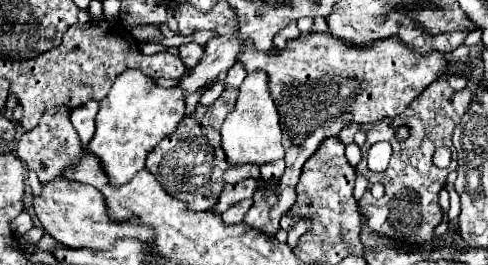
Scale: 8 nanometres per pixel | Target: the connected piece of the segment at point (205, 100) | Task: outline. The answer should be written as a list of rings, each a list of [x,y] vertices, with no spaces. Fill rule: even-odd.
[[[218,80],[214,86],[210,86],[210,88],[204,92],[204,96],[200,98],[200,102],[202,102],[202,104],[206,104],[206,106],[214,104],[214,102],[216,102],[216,98],[222,94],[224,86],[226,86],[226,82],[224,82],[224,80]]]

